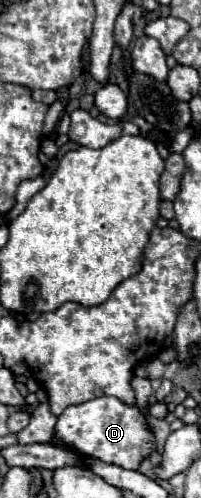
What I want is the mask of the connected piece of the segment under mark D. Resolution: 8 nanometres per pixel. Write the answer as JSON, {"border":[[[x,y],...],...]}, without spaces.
{"border":[[[114,396],[92,398],[66,408],[66,412],[58,416],[56,436],[82,454],[90,454],[102,462],[116,464],[126,470],[138,470],[140,464],[156,450],[156,436],[144,412],[138,406],[124,404]]]}

